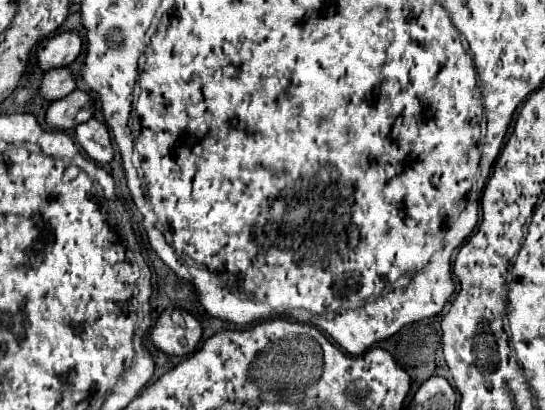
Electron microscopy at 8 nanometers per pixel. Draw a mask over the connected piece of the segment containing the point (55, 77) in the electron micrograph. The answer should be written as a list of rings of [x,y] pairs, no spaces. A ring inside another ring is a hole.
[[[60,67],[60,69],[52,69],[46,71],[40,83],[40,97],[46,101],[58,101],[62,97],[66,97],[68,93],[72,93],[76,87],[72,71],[68,67]]]

